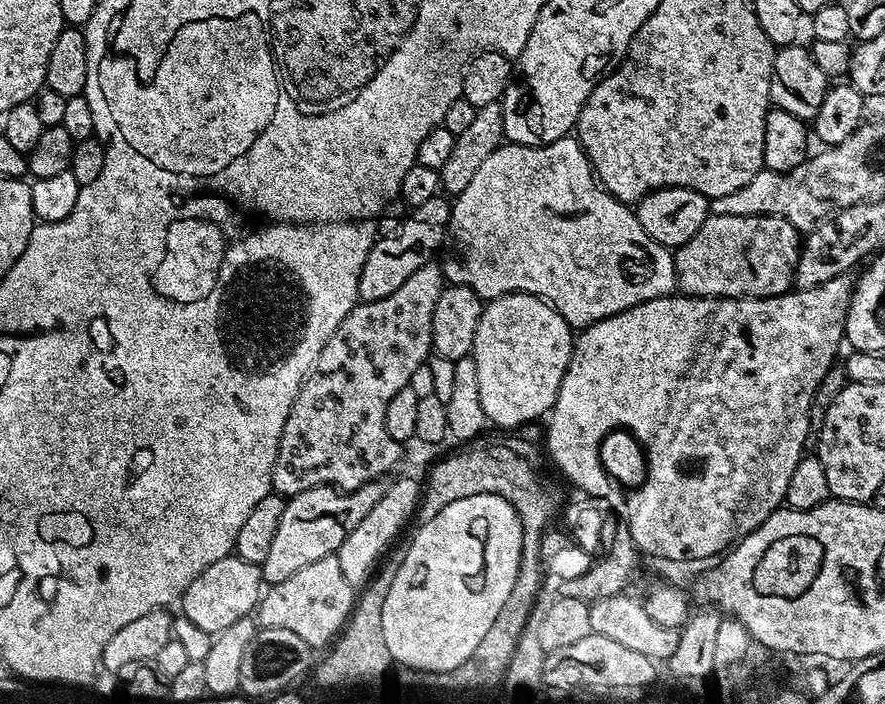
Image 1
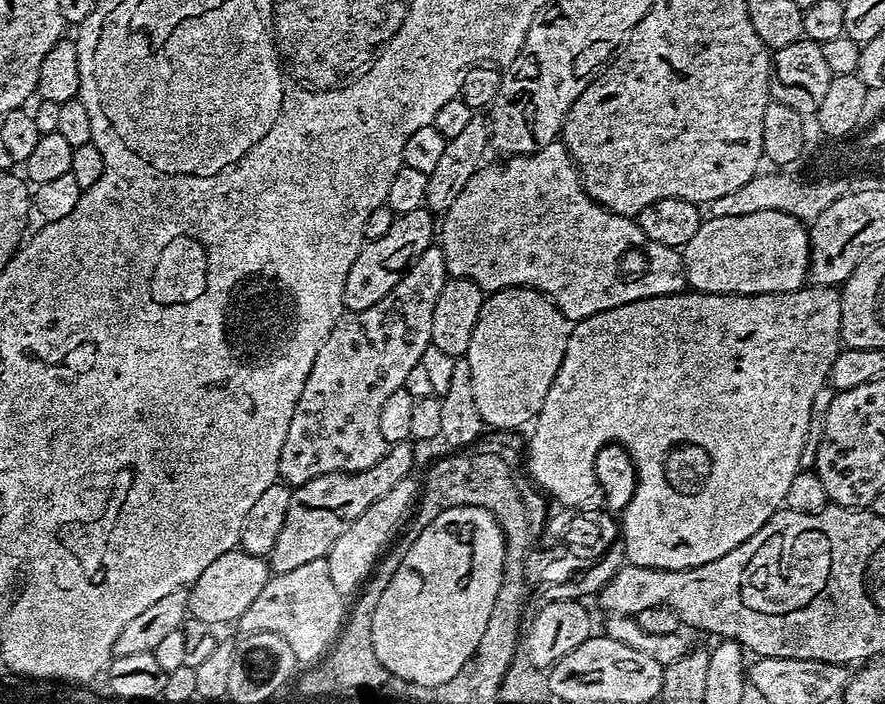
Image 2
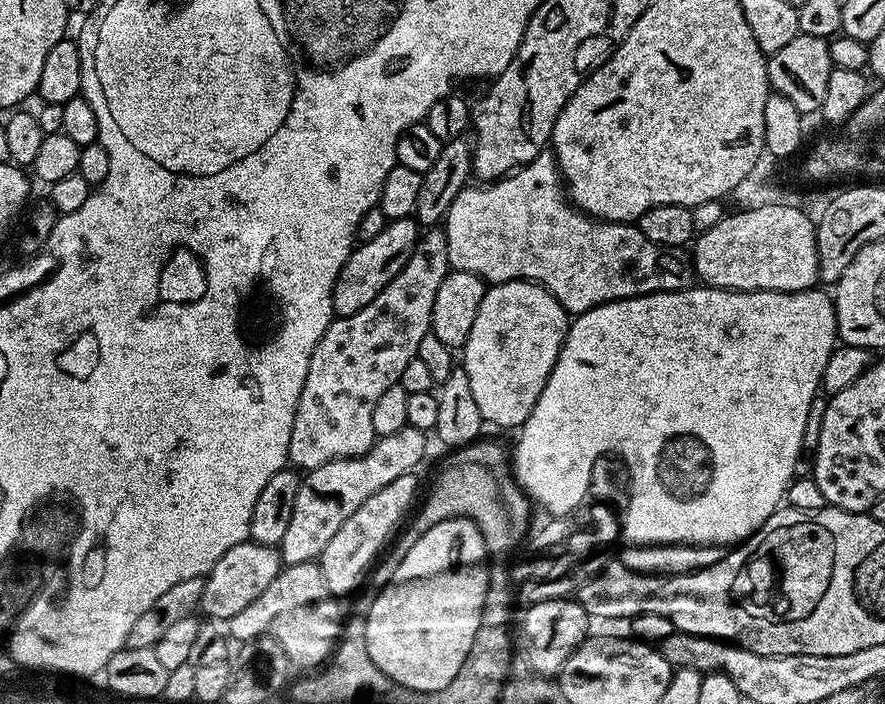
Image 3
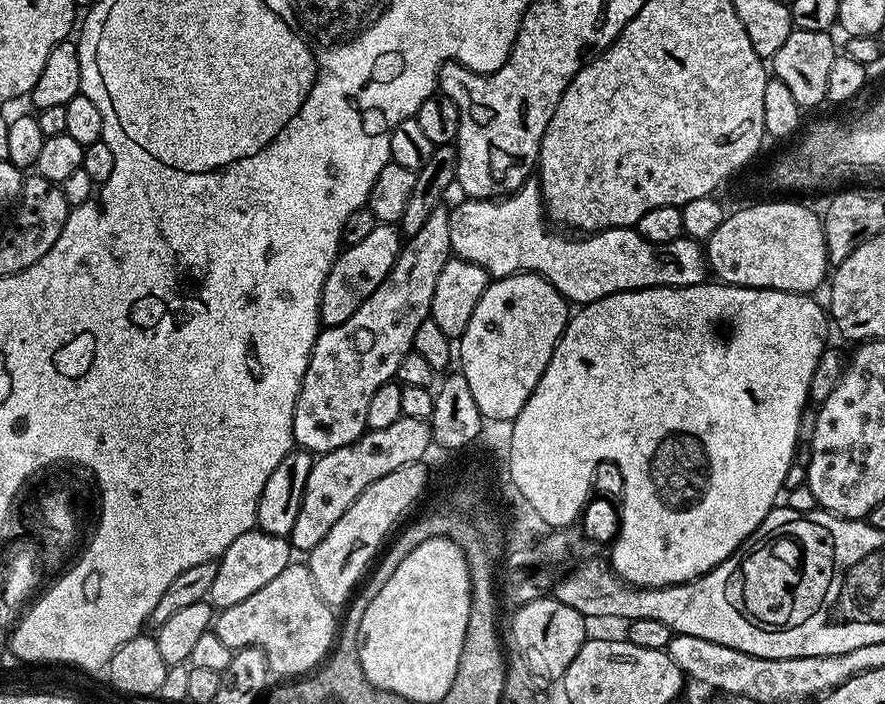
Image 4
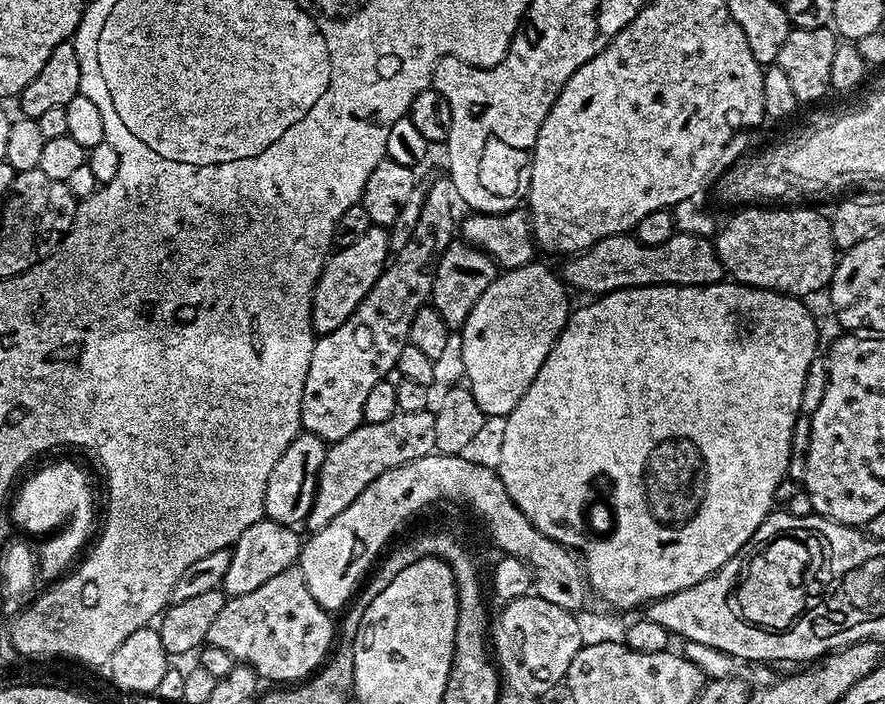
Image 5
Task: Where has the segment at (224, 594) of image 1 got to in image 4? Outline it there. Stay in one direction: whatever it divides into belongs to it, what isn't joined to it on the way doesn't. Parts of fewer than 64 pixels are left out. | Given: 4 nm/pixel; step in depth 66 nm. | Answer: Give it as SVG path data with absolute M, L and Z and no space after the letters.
M253 530L234 538L230 546L220 557L214 584L210 586L207 599L213 609L223 610L230 606L238 606L244 598L250 598L254 590L262 590L266 582L274 582L288 564L293 563L294 549L285 537L266 534Z

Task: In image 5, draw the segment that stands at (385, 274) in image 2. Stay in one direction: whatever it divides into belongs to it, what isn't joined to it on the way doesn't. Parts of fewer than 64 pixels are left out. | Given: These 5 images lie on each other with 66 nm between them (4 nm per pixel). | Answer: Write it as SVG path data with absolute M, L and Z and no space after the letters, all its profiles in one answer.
M374 226L366 230L366 235L351 246L336 248L324 261L318 282L312 291L312 330L313 333L323 334L338 330L350 314L365 300L378 278L384 273L390 263L390 245L388 228Z

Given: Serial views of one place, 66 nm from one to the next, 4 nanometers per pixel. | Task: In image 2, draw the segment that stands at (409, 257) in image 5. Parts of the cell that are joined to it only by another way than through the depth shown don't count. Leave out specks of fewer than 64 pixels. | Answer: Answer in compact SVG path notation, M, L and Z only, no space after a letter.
M439 246L422 250L418 258L406 270L406 274L382 298L361 312L345 311L340 321L330 330L330 338L322 342L314 366L310 366L310 378L302 386L302 395L298 397L298 406L294 406L294 418L290 418L290 430L286 430L286 442L282 442L282 454L278 462L279 479L289 486L305 484L310 478L335 472L361 472L374 466L387 453L390 445L382 438L378 426L378 417L382 405L394 390L403 388L410 370L420 364L422 354L426 354L430 338L430 326L434 326L434 306L442 286L450 279L446 266L446 254Z

